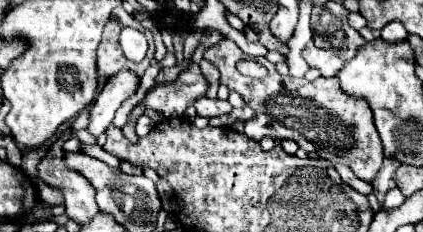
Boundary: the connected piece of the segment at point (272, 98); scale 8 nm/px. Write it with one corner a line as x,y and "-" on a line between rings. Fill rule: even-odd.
223,37
217,45
205,49
203,57
219,69
221,83
229,91
243,95
245,103
257,113
251,123
245,125
245,135
253,139
263,139
265,135
271,135
273,139
293,139
307,153
315,151
319,153
319,157
349,165
353,173
367,183
375,179
383,161
383,147
373,123
371,109
363,99
345,95
335,77
319,77
315,81
307,81
283,77
277,71
271,71
271,75
263,81
249,79
235,67
235,63
243,59
245,53
227,37

